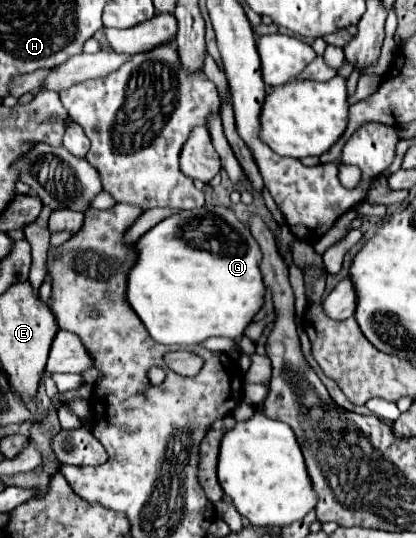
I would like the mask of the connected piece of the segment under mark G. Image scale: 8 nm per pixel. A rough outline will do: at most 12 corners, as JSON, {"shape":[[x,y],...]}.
{"shape":[[225,207],[135,243],[127,299],[163,345],[243,337],[261,249]]}

